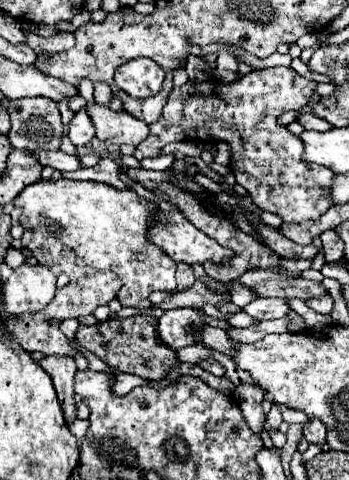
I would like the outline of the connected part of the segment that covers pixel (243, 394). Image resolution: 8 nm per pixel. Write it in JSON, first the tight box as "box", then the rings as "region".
{"box":[234,384,266,434],"region":[[[240,384],[234,392],[234,398],[238,398],[238,406],[248,426],[254,430],[254,434],[260,434],[264,430],[262,400],[266,398],[266,390],[258,384]]]}

